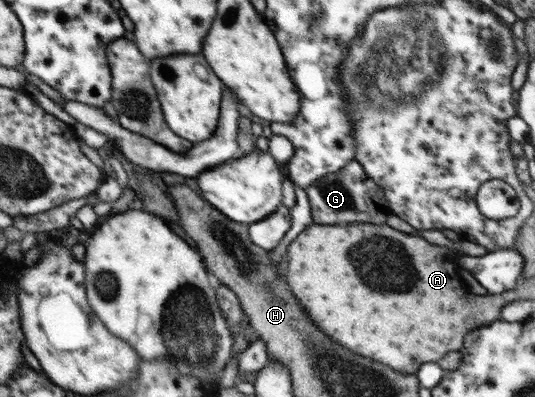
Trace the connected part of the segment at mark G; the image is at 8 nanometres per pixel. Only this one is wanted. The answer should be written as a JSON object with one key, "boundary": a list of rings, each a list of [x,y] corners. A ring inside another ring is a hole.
{"boundary":[[[355,159],[342,169],[329,173],[315,181],[306,193],[311,205],[313,223],[318,225],[376,224],[386,223],[391,209],[383,189],[365,174],[364,168]]]}

